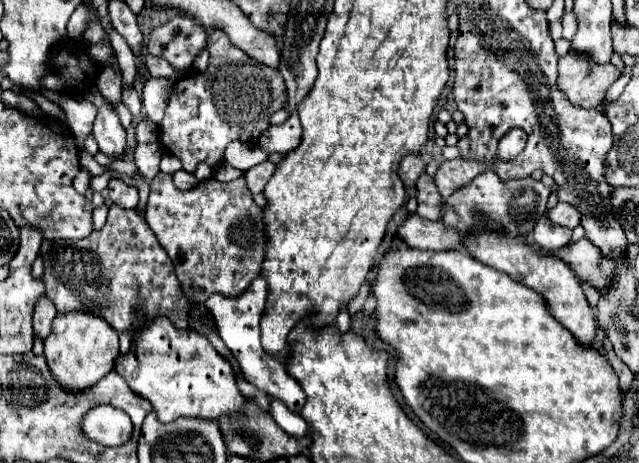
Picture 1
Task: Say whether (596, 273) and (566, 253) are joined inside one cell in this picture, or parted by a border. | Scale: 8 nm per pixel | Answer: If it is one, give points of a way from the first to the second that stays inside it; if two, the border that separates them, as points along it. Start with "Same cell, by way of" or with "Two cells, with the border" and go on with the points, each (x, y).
Same cell, by way of (583, 258)

